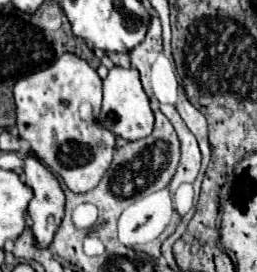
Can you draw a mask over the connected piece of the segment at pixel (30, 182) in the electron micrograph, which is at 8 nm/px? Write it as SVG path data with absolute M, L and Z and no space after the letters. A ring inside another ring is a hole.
M25 158L25 184L33 190L33 198L27 208L31 232L37 248L45 248L61 226L65 194L59 180L37 158Z

